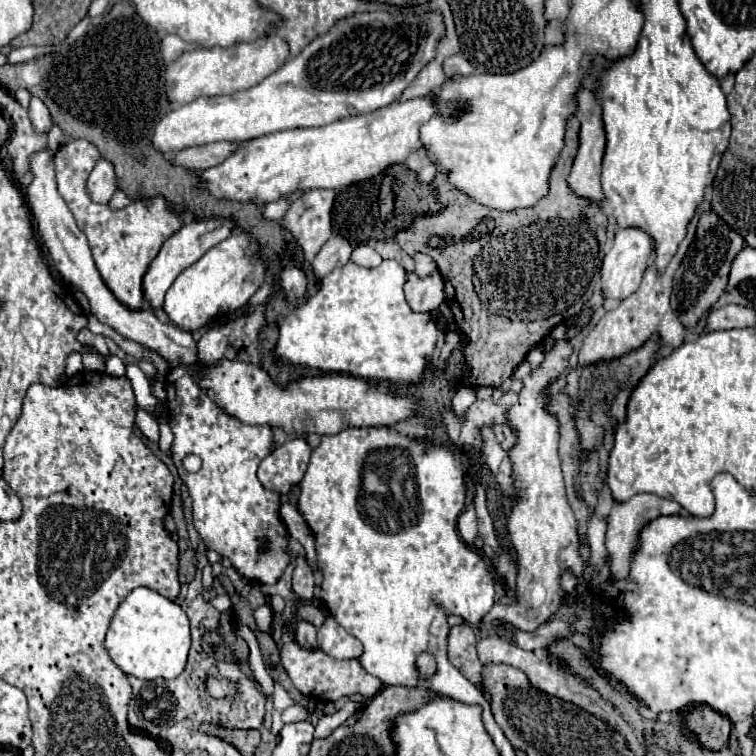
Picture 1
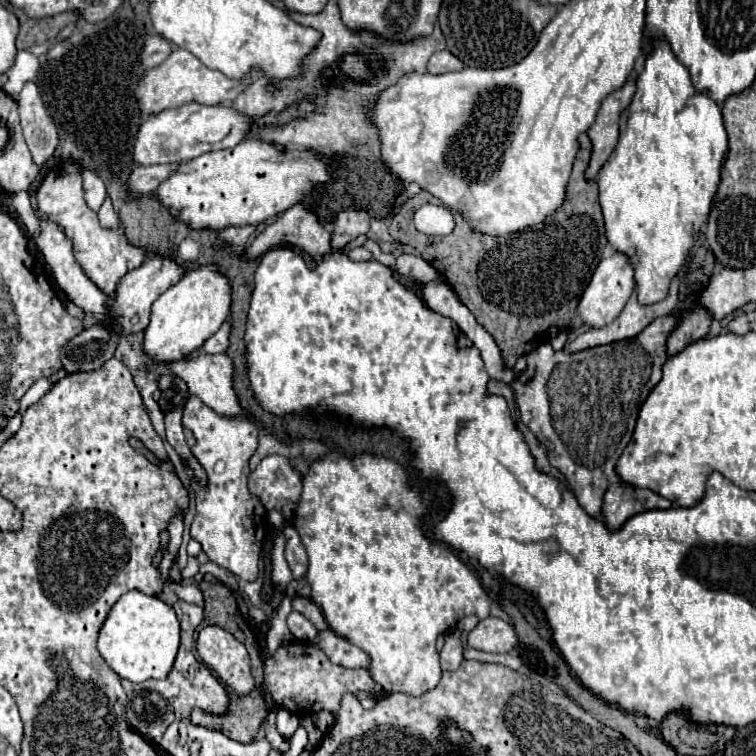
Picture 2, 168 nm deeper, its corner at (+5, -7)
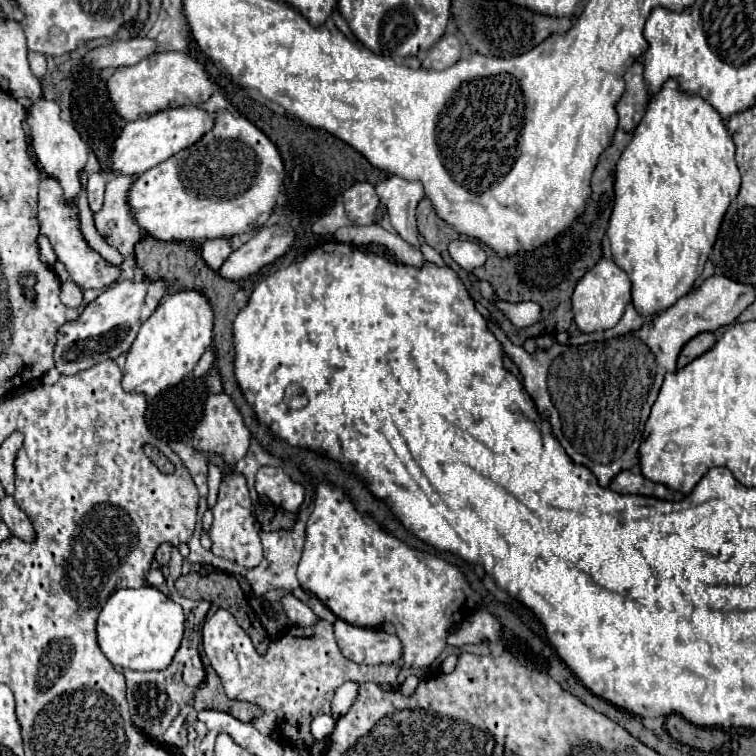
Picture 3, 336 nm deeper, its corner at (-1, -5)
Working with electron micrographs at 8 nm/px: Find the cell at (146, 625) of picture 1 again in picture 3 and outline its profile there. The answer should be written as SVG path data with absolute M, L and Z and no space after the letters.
M123 588L107 600L97 618L97 642L109 662L119 670L165 670L181 644L183 624L183 608L157 588Z

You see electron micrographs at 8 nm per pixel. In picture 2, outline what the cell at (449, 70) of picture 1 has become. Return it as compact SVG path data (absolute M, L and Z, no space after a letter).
M449 50L435 52L427 64L429 74L445 74L451 70L461 70L461 68L463 68L463 62L459 62L459 58L455 58Z

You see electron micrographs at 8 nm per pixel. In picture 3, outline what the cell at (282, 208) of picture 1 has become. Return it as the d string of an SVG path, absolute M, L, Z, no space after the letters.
M225 236L225 238L211 238L211 240L205 240L203 246L201 246L201 254L203 254L203 260L209 264L209 268L213 270L219 270L223 266L223 262L231 256L233 248L231 248L231 238Z

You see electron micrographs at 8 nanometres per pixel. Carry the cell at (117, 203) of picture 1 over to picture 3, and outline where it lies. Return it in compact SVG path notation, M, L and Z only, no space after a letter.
M129 174L111 176L105 188L103 208L95 214L97 232L109 246L117 248L123 258L133 254L133 246L141 238L141 230L129 206L129 190L135 179Z

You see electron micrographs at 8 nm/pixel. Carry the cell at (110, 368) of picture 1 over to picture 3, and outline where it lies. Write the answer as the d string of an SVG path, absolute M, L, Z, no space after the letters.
M145 278L141 284L133 280L123 280L115 286L109 286L97 300L85 306L85 312L81 312L77 320L61 326L55 346L55 368L61 374L71 376L93 364L125 354L137 338L141 324L155 312L161 298L167 294L167 288L169 284L165 284L163 278Z

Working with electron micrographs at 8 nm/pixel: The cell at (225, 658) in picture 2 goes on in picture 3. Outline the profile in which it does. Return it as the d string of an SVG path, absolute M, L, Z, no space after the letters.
M217 610L205 624L203 624L203 648L205 654L215 668L215 672L221 678L221 684L231 700L241 700L241 702L251 702L263 708L263 718L253 720L257 730L261 734L273 734L277 728L283 730L285 738L289 738L297 748L301 748L303 754L307 754L307 748L315 742L309 724L313 720L313 714L329 714L331 712L331 700L335 690L345 684L345 682L375 682L381 688L389 688L391 684L397 682L399 666L397 664L377 664L377 666L365 666L365 664L353 664L351 660L345 660L341 656L341 650L333 638L333 624L319 620L313 628L297 628L293 626L283 638L273 640L269 644L269 650L265 656L259 656L257 650L251 644L251 638L241 630L237 620L233 618L231 612L227 610Z

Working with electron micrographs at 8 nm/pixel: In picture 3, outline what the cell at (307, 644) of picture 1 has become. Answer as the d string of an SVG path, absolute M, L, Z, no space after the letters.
M291 594L283 598L283 608L285 608L285 614L289 616L289 620L291 620L293 626L309 628L309 626L315 626L317 620L319 620L309 606L305 606L301 600L297 600Z

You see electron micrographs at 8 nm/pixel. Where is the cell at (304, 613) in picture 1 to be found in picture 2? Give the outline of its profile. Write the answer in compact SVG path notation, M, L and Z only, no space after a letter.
M295 596L295 598L291 600L291 604L293 604L293 610L301 612L303 616L307 616L307 618L317 626L317 630L327 630L327 622L325 622L325 618L323 618L323 612L319 610L319 606L317 606L313 600Z

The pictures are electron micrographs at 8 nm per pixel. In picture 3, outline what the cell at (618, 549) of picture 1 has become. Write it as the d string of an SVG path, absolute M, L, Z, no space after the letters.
M631 470L619 472L611 480L609 488L619 494L641 494L641 496L653 496L653 498L661 498L661 500L673 500L673 494L667 486L655 484L655 482L643 478L637 472L631 472Z

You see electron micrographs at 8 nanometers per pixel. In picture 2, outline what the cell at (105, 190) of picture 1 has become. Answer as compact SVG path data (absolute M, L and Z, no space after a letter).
M83 170L83 190L85 190L85 202L91 210L99 210L107 192L105 192L105 184L103 180L93 174L91 170Z

